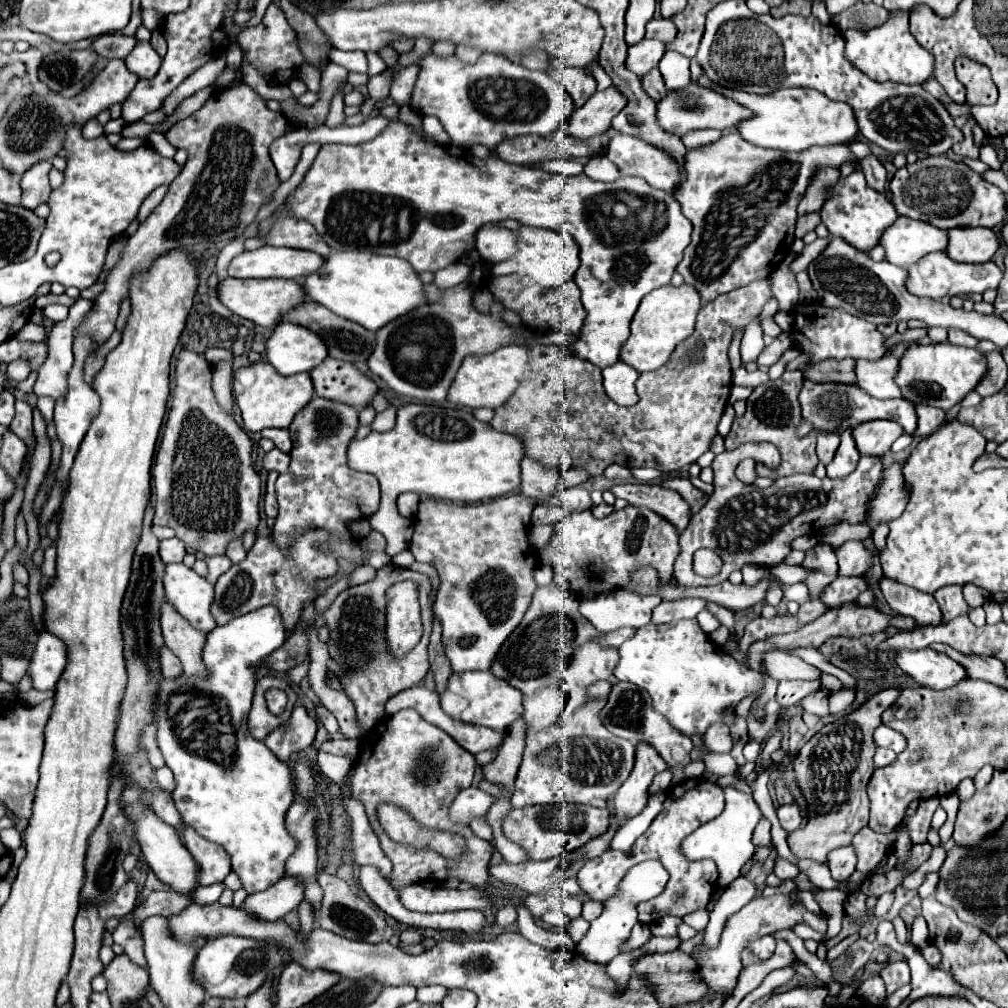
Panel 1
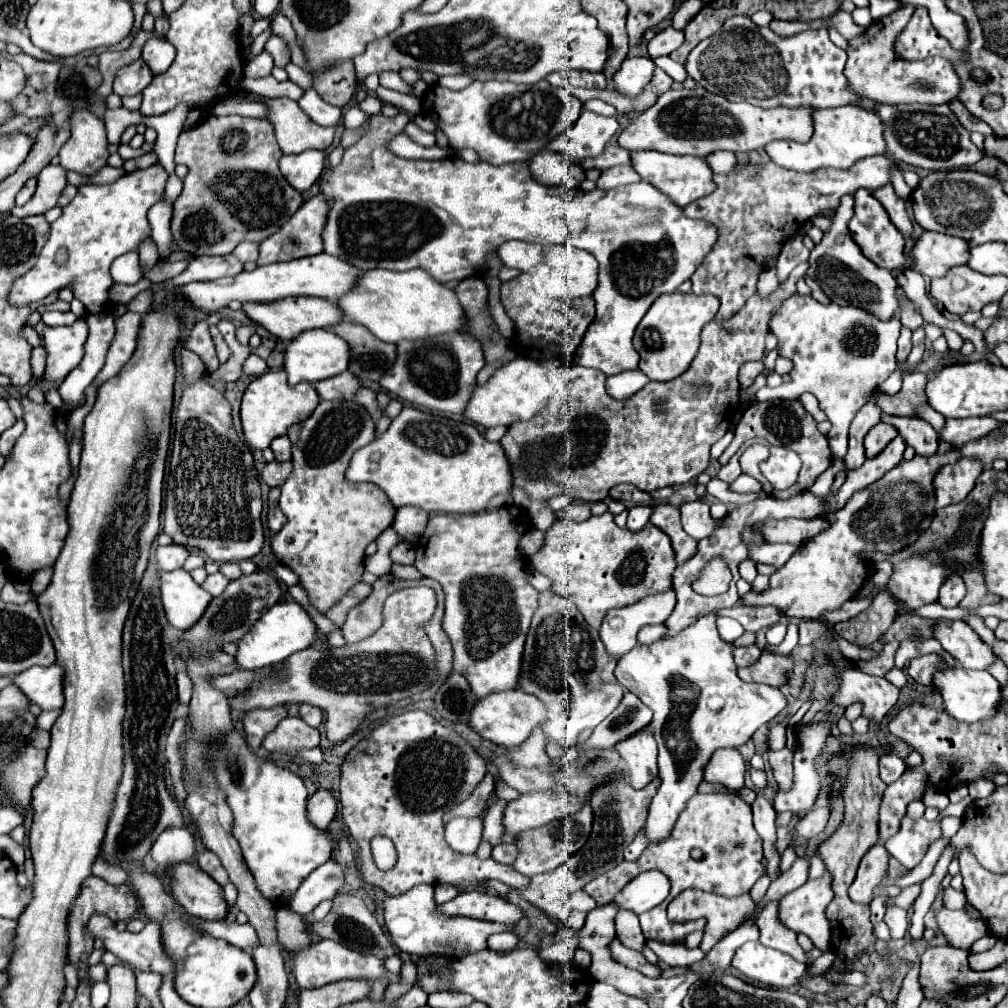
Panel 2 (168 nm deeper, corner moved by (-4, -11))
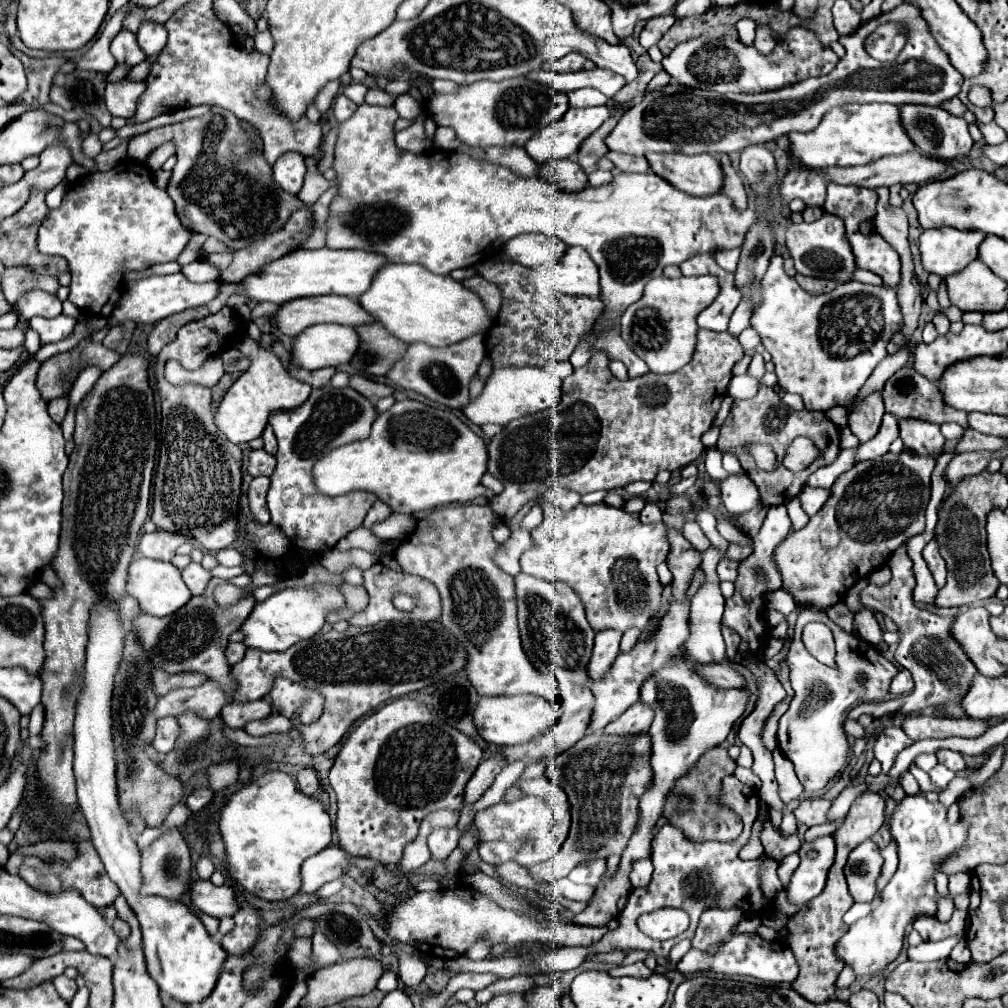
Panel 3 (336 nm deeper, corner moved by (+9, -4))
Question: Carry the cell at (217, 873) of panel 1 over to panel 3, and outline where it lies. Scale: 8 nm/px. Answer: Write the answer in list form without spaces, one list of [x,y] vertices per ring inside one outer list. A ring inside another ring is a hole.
[[[198,858],[198,862],[196,862],[196,872],[198,872],[198,876],[200,876],[202,880],[208,880],[208,878],[212,876],[212,872],[214,872],[212,860],[210,860],[210,858]]]

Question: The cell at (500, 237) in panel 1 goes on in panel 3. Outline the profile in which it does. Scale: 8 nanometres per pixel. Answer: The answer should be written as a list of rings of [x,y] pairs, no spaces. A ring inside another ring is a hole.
[[[520,234],[504,246],[504,254],[510,260],[528,268],[556,264],[556,260],[560,260],[566,250],[568,244],[562,242],[560,246],[558,238],[544,234]]]

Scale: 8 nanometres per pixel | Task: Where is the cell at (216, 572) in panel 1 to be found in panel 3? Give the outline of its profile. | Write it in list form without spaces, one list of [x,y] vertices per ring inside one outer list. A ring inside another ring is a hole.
[[[194,562],[182,570],[182,580],[186,582],[186,586],[190,588],[190,592],[194,596],[200,596],[204,592],[210,578],[212,578],[210,572],[204,570],[200,564],[194,564]]]

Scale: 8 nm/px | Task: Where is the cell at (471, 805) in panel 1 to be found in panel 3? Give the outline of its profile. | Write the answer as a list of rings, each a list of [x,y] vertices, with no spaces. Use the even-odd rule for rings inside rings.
[[[438,828],[428,836],[428,848],[434,862],[444,862],[448,854],[458,846],[460,832],[458,828]]]

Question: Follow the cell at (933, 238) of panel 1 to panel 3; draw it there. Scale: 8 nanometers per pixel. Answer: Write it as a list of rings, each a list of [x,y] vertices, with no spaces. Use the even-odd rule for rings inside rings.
[[[934,228],[920,236],[922,264],[928,272],[950,276],[976,260],[976,250],[984,232],[960,232],[956,228]]]

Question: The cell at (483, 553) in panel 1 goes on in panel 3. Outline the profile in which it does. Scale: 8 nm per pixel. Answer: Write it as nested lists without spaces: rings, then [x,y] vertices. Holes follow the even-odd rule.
[[[460,500],[464,504],[448,504],[435,508],[426,518],[432,522],[430,530],[416,530],[408,540],[404,540],[396,552],[394,558],[400,564],[400,568],[406,574],[420,576],[424,580],[430,580],[442,598],[442,624],[454,634],[454,638],[466,648],[468,652],[468,666],[466,676],[470,678],[472,686],[480,696],[516,696],[516,694],[536,694],[544,696],[548,700],[558,698],[558,688],[554,676],[544,676],[542,672],[536,672],[532,668],[532,662],[528,660],[520,634],[518,634],[518,622],[516,622],[516,592],[514,592],[514,578],[506,572],[502,572],[494,560],[492,554],[498,548],[498,542],[492,538],[492,528],[498,524],[498,518],[494,516],[492,508],[478,506],[474,501]]]

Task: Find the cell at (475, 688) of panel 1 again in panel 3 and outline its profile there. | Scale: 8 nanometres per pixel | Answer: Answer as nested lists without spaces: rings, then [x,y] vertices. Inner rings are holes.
[[[484,696],[474,710],[474,724],[480,736],[496,746],[514,746],[530,742],[532,738],[548,732],[558,720],[558,706],[540,696]]]

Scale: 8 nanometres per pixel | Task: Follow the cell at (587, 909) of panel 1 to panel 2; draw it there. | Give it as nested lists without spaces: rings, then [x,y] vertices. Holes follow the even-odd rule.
[[[629,911],[617,913],[617,915],[615,915],[615,927],[617,927],[617,937],[619,937],[623,943],[629,941],[629,947],[631,947],[631,949],[637,949],[637,951],[643,949],[645,937],[643,937],[643,933],[641,933],[639,919],[637,919],[635,913],[629,913]]]

